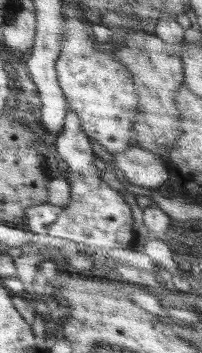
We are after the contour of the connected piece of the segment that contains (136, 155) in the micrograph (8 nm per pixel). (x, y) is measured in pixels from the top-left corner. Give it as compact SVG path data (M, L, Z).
M137 144L125 149L123 153L113 155L113 160L114 165L121 169L130 183L141 187L157 189L171 175L165 162Z

